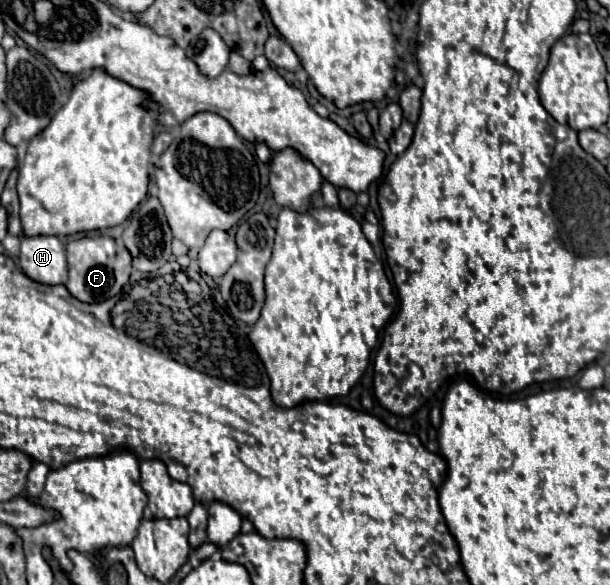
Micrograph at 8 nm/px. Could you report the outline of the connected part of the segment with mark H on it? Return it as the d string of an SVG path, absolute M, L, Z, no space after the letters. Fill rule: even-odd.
M55 235L21 237L21 269L35 281L45 285L67 283L65 245Z

